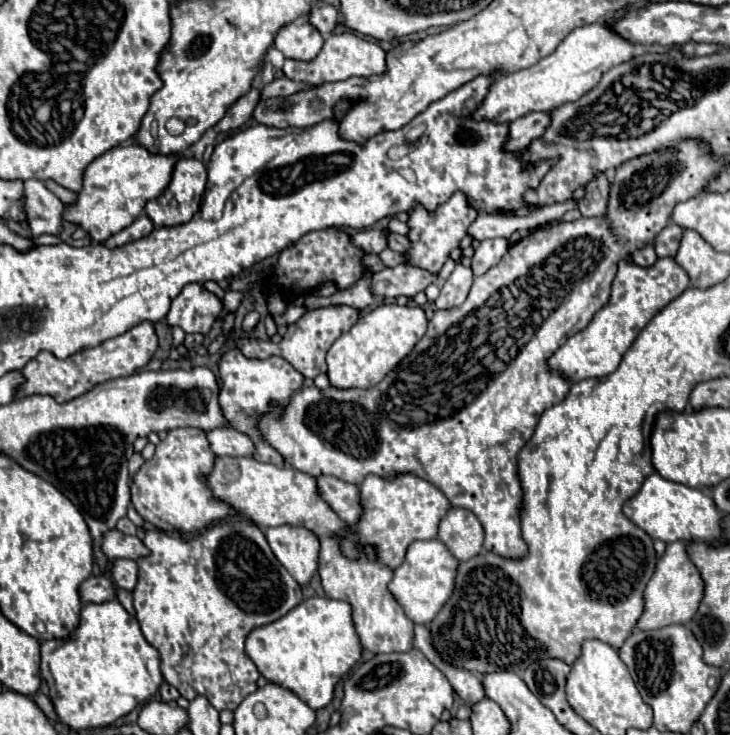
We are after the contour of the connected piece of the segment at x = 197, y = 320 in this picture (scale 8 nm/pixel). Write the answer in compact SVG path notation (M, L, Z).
M200 283L186 285L180 295L172 301L166 321L174 327L178 325L184 333L208 333L214 319L220 315L222 303L214 293L210 293Z

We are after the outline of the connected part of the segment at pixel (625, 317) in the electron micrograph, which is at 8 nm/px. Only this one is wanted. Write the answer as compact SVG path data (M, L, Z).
M672 257L656 259L654 267L638 267L628 261L618 261L618 271L612 281L608 303L592 317L588 327L572 335L558 351L552 353L548 367L554 373L564 375L564 379L570 383L610 375L616 371L622 355L634 343L638 333L648 325L648 321L682 291L686 291L688 285L690 279L686 271L682 271L682 267L678 267Z

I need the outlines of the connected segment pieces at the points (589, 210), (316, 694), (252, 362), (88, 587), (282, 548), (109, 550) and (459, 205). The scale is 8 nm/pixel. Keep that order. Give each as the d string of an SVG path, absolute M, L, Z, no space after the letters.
M604 173L598 175L594 181L590 181L586 185L586 195L578 201L578 209L582 217L602 217L608 205L608 191L610 185Z
M312 597L296 605L278 621L254 627L246 637L244 653L270 683L288 689L308 703L308 707L320 709L332 701L338 679L358 663L362 647L348 603L328 597Z
M230 349L222 357L218 403L220 403L222 415L228 421L228 425L232 429L248 435L254 441L252 457L256 461L272 463L278 467L286 465L282 455L278 451L274 451L274 447L270 447L270 443L266 443L266 439L262 439L258 423L260 423L262 415L268 415L270 411L276 411L278 415L282 415L284 407L290 403L290 397L296 391L300 391L302 385L304 385L304 377L286 359L282 359L278 355L270 355L266 359L250 359L250 357L244 357L242 351Z
M110 571L106 575L100 577L88 577L86 581L82 581L80 589L78 589L80 601L82 603L106 603L110 599L114 599L114 585L110 579Z
M268 527L264 531L276 559L288 569L288 573L300 583L310 583L316 573L320 543L318 537L306 527Z
M118 529L114 531L106 531L106 535L102 535L102 545L100 545L102 553L108 559L138 559L142 555L148 555L144 543L138 537L132 535L122 535Z
M456 191L446 203L442 203L434 211L426 211L426 207L418 203L414 209L408 211L406 225L410 231L406 233L406 239L410 241L410 251L402 253L406 263L418 269L426 269L430 273L438 273L444 261L450 257L450 251L460 245L460 239L466 235L468 227L474 223L476 217L478 211L470 207L470 201L466 199L466 195L462 195L462 191Z

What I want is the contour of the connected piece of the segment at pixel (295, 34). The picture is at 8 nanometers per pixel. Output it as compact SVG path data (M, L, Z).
M308 21L290 23L282 27L276 35L274 47L284 53L286 59L298 59L298 61L310 61L318 55L322 49L322 35L320 31L310 25Z

